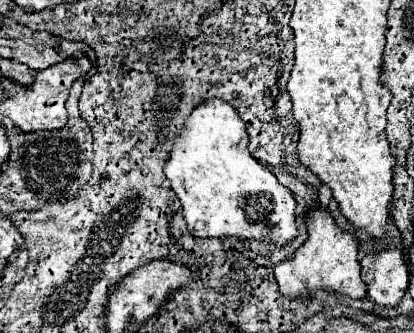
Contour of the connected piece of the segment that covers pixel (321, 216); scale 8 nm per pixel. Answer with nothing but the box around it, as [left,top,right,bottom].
[274,208,366,300]

